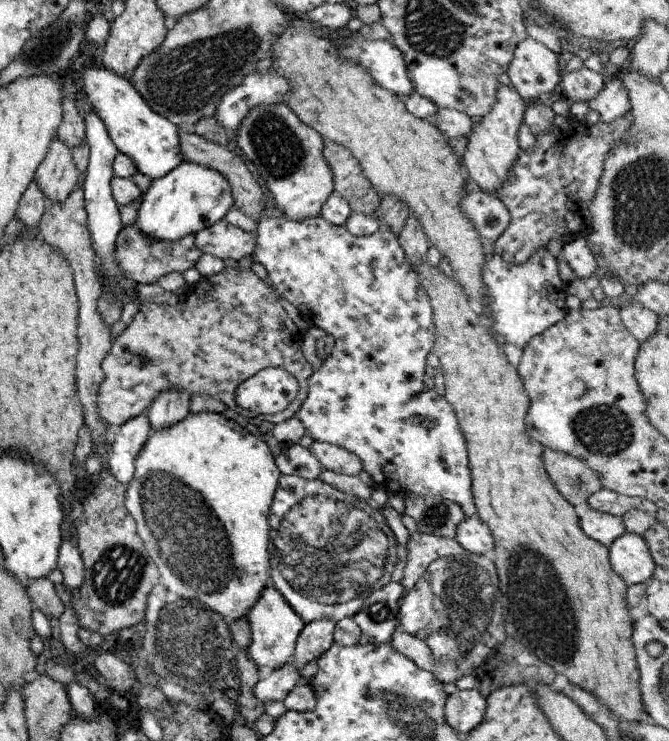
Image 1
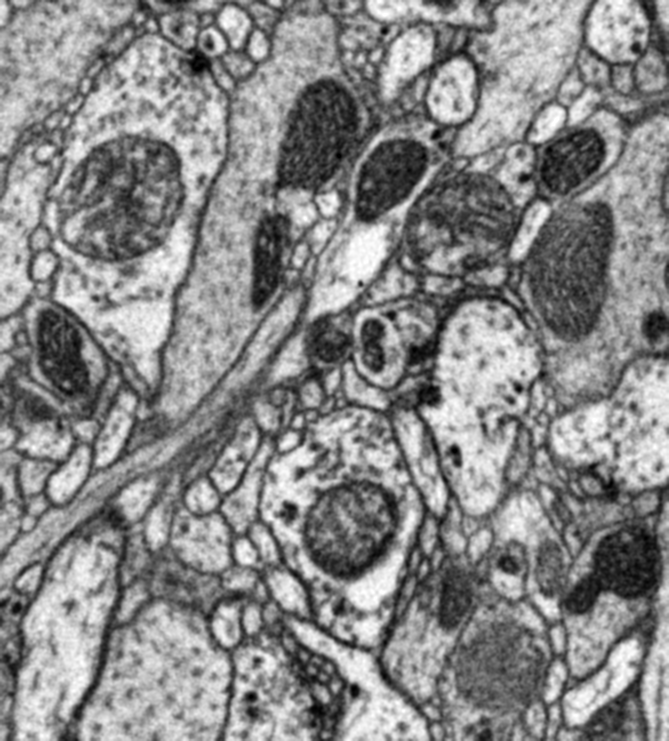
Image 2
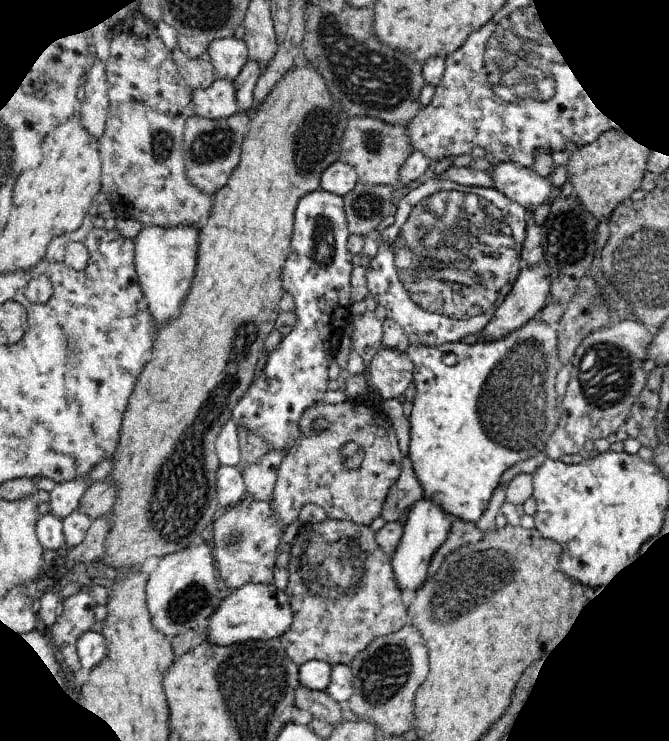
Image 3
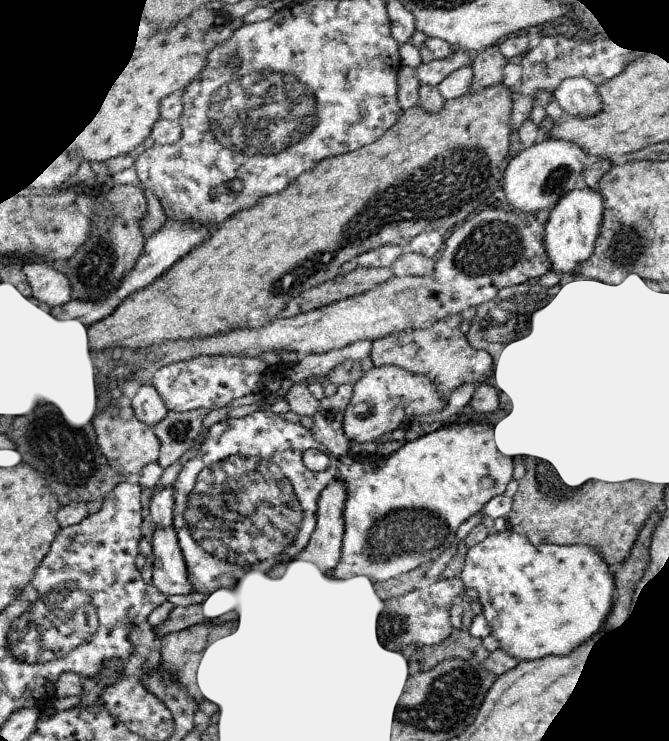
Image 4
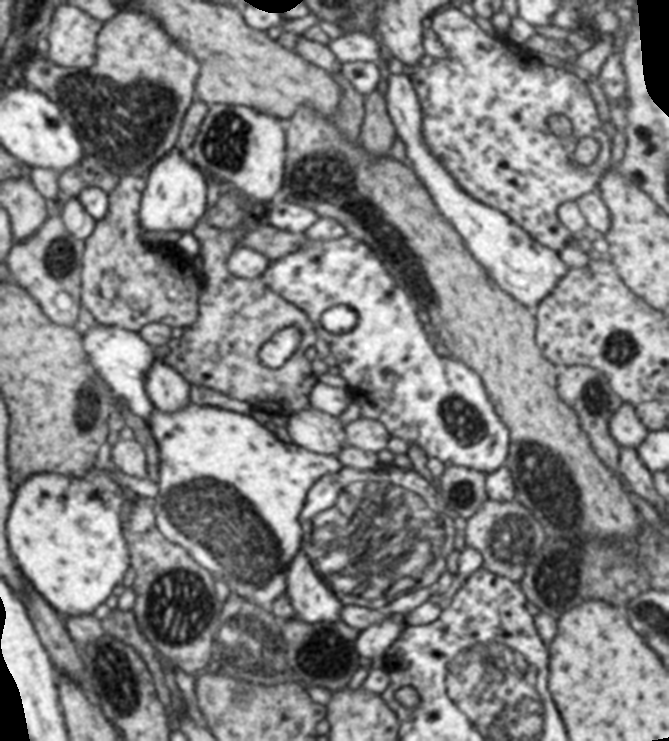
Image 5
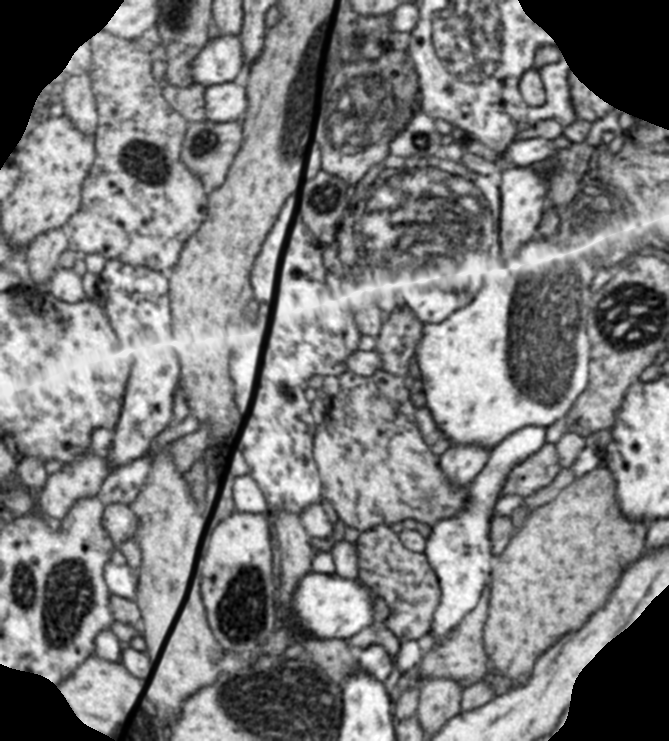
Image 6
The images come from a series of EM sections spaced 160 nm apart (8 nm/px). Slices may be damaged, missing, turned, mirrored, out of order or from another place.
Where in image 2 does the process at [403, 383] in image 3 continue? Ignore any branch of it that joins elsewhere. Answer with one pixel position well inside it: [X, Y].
[383, 337]

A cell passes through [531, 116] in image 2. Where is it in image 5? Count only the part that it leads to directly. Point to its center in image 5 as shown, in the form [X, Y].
[128, 111]

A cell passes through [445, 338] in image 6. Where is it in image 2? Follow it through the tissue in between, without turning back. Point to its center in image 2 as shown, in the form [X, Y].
[484, 355]

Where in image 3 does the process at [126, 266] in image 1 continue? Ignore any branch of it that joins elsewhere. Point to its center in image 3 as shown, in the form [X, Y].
[335, 632]

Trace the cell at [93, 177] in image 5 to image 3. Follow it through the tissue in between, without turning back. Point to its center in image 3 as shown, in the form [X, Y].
[321, 705]

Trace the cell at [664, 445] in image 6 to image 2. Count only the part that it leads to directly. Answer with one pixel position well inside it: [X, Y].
[635, 444]

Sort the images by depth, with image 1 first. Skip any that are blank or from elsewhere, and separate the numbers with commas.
1, 6, 5, 3, 4, 2

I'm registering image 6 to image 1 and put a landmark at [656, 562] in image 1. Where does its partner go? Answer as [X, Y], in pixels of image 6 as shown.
[211, 32]

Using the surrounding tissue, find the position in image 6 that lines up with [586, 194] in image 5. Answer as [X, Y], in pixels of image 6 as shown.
[41, 282]

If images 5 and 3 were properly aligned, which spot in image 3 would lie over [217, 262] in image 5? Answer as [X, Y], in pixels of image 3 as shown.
[296, 529]

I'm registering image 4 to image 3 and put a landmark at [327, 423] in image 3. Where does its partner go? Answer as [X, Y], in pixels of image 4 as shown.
[384, 353]

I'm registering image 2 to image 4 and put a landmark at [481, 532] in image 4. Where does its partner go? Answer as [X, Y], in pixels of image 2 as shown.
[542, 414]

